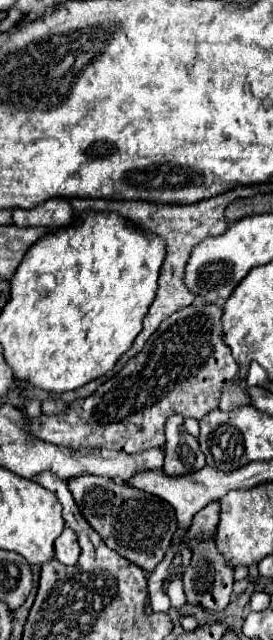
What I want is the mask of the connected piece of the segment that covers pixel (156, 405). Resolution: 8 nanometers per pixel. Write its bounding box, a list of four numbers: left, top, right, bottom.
[29,303,239,453]

